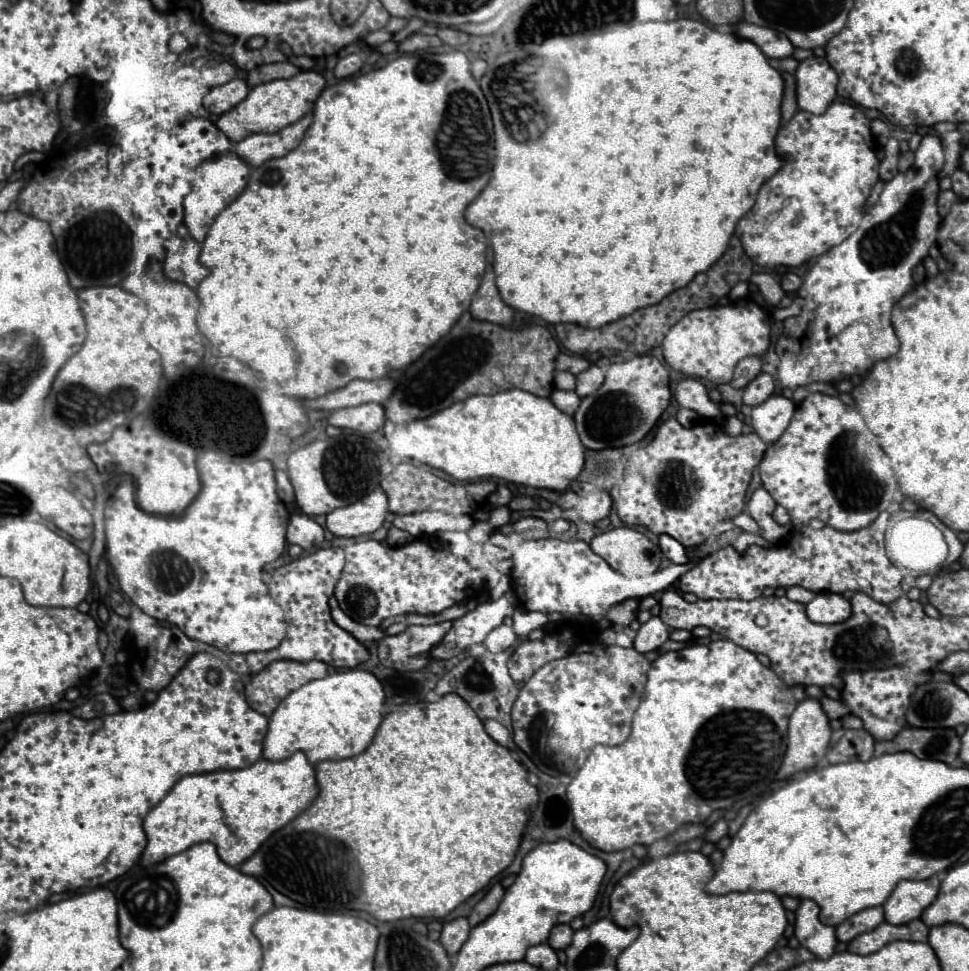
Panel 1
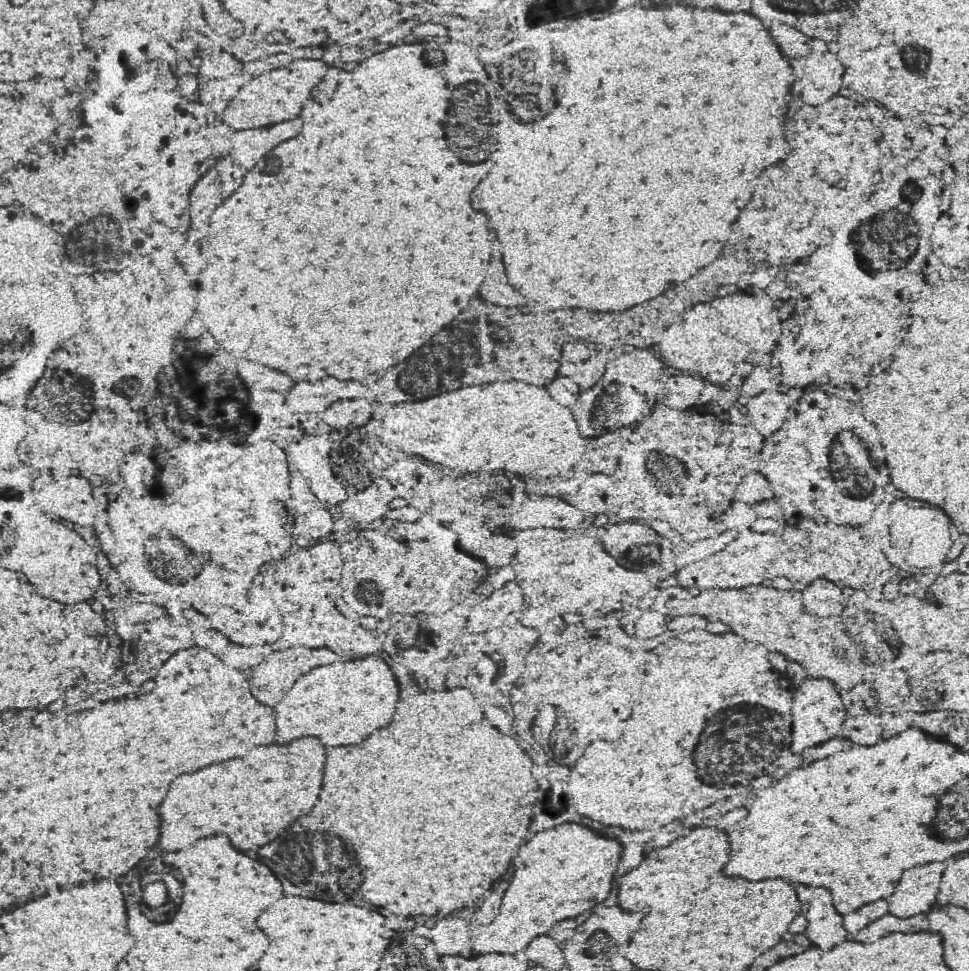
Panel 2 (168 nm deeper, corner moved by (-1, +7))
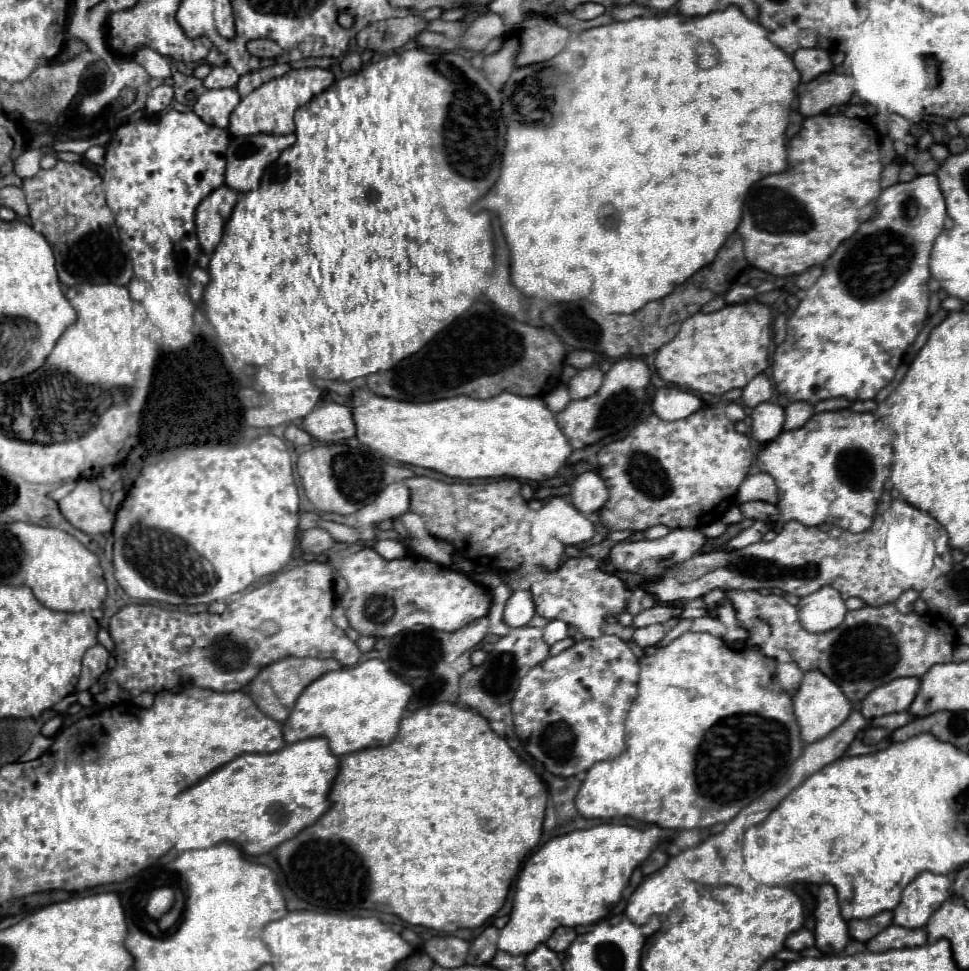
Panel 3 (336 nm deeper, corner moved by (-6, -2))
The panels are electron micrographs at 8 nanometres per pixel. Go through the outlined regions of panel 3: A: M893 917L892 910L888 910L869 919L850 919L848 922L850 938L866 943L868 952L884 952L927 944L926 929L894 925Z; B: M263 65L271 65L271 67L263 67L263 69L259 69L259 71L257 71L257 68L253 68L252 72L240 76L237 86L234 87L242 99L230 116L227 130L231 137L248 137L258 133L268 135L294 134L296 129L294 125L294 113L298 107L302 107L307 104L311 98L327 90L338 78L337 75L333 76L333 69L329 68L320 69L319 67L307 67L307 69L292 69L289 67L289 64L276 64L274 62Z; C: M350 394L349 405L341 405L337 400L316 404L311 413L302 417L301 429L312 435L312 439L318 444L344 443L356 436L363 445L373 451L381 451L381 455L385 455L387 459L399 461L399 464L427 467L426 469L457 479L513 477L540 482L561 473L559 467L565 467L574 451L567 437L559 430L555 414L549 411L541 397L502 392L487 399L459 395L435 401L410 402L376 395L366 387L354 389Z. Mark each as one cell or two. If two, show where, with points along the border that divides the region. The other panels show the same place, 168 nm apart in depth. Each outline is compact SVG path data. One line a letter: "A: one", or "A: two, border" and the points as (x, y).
A: two, border (892, 924), (881, 930), (866, 944)
B: two, border (291, 69), (280, 76), (263, 82), (242, 98)
C: two, border (348, 405), (352, 420), (356, 435)

